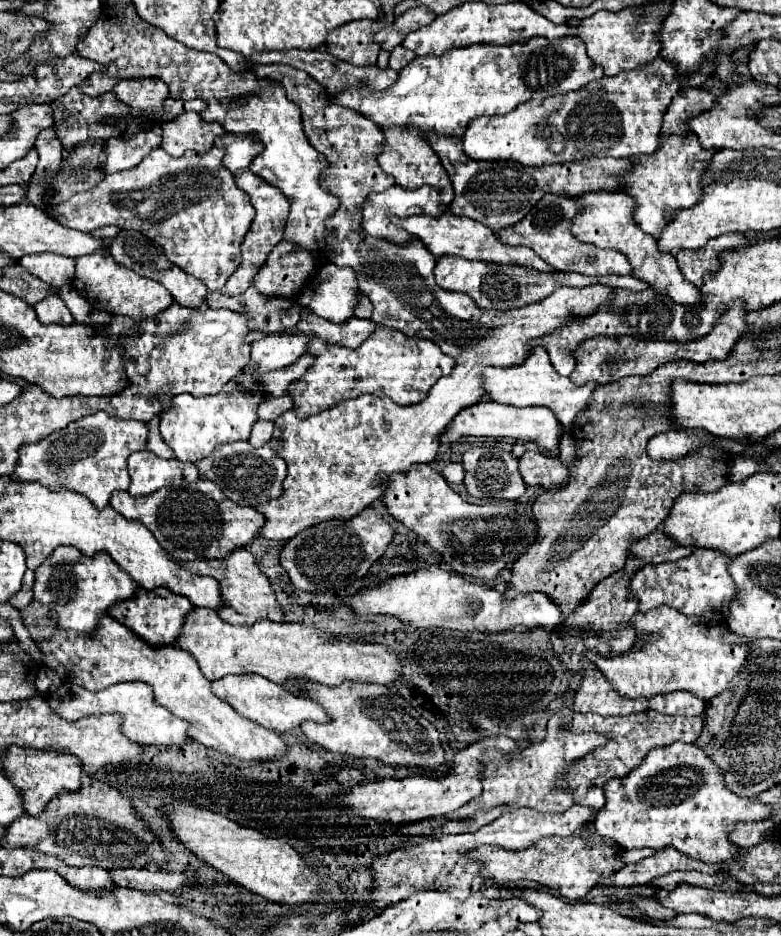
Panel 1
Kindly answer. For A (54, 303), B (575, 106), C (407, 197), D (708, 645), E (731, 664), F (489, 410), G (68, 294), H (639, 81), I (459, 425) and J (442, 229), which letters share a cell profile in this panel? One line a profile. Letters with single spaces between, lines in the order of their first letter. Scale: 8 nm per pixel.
A
B H
C
D E
F I
G
J

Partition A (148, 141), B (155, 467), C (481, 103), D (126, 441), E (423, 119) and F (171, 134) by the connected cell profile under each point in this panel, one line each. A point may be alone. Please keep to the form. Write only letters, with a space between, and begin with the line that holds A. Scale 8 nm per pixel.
A
B
C E
D
F

